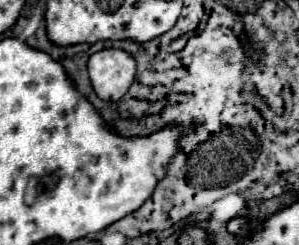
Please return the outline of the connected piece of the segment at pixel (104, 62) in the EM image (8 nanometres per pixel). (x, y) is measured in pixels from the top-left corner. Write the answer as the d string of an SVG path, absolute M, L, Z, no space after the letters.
M106 48L90 56L88 74L94 92L102 100L120 100L136 76L136 60L116 48Z

